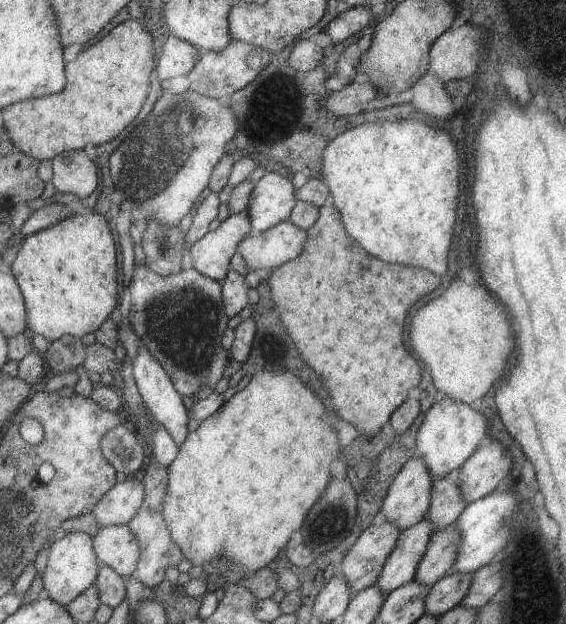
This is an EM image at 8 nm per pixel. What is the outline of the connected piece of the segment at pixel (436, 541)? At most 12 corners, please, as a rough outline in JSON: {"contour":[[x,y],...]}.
{"contour":[[433,530],[414,581],[430,587],[453,573],[459,530]]}

